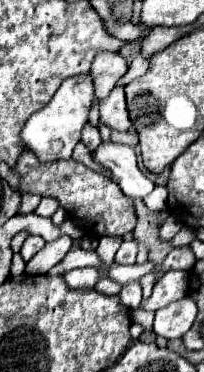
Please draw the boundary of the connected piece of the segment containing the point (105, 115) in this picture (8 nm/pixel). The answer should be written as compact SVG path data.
M116 86L116 88L112 90L112 94L98 104L98 108L100 108L100 120L102 120L104 124L108 124L112 130L126 132L126 130L132 126L132 122L130 122L130 118L128 118L124 88Z

